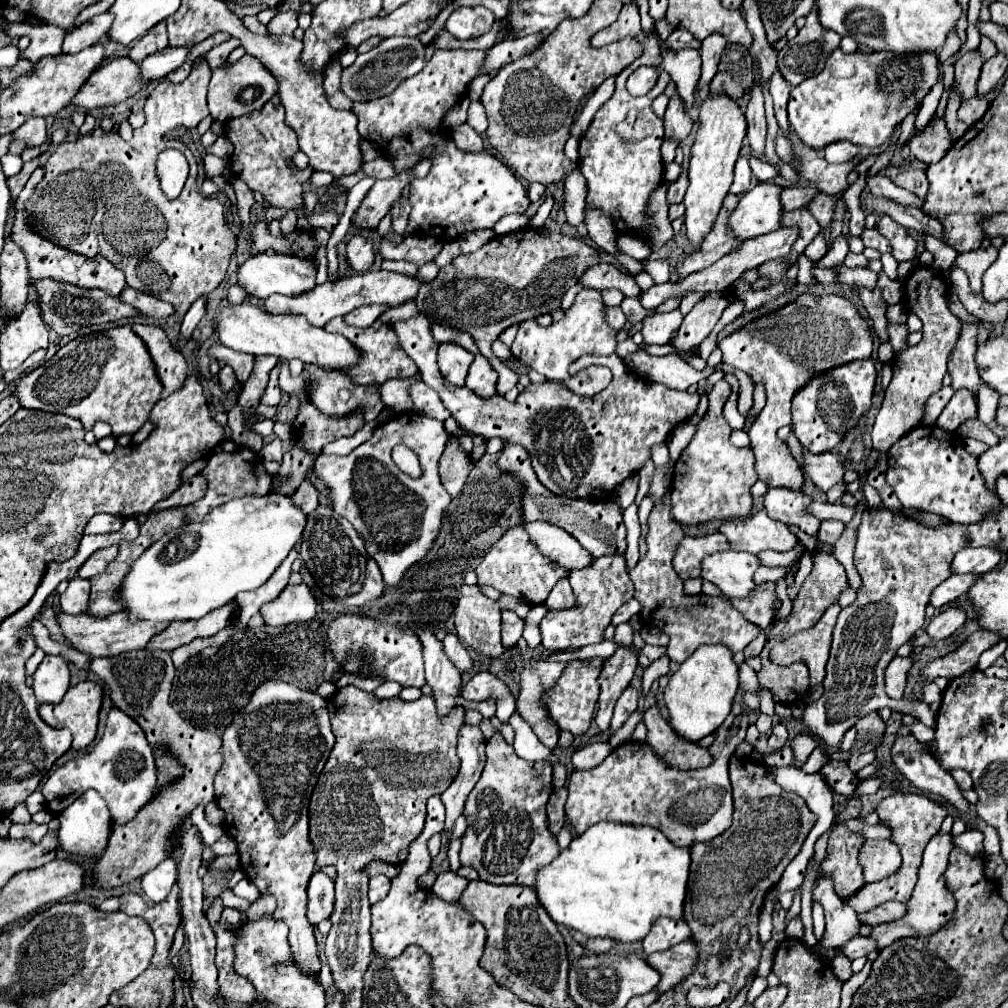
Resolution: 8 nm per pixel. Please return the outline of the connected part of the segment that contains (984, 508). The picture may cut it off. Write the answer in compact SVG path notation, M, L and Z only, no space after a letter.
M916 426L888 450L886 482L896 492L904 508L936 512L950 522L976 524L998 514L1004 504L990 492L976 466L976 456L966 452L964 440L938 426Z

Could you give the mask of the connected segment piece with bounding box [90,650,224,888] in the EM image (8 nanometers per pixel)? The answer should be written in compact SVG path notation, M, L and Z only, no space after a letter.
M142 650L142 652L124 652L112 658L90 658L90 670L96 672L110 688L112 702L132 716L140 728L146 732L150 746L166 750L172 758L176 758L182 766L182 776L172 780L168 786L160 788L140 810L138 814L126 824L114 824L110 832L108 850L104 852L102 860L96 866L96 878L100 886L114 888L126 884L156 864L170 858L174 850L176 834L190 828L190 812L202 804L214 802L214 776L222 768L222 738L200 728L192 728L178 712L170 706L168 696L172 688L172 680L176 668L172 664L168 650Z

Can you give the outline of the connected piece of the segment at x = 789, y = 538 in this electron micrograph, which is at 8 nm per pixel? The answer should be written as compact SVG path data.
M766 510L756 512L748 520L724 522L720 532L730 540L732 550L760 554L762 550L784 552L798 544L798 536L784 524L768 516Z

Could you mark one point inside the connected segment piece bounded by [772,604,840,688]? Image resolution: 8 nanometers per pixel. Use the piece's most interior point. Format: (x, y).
(813, 647)

